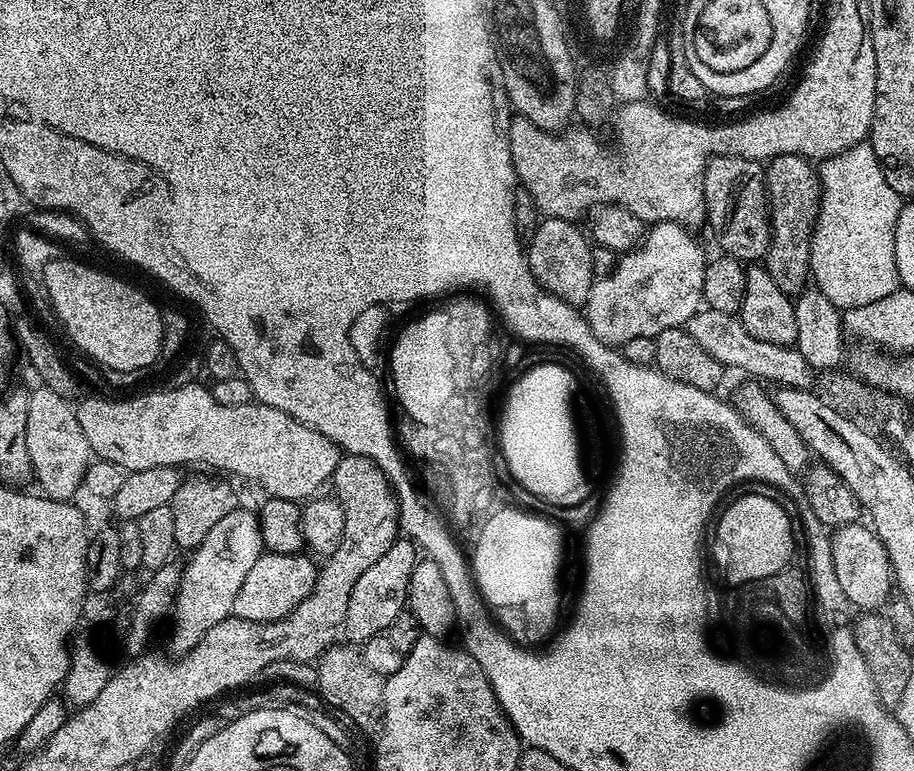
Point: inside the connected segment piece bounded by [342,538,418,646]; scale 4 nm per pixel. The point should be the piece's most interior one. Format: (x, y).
(378, 597)

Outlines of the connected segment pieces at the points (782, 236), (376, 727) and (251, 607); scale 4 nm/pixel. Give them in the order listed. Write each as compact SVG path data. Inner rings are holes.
M774 156L766 168L766 191L772 226L772 240L768 244L768 253L762 258L762 264L763 267L767 268L770 278L774 278L778 290L782 290L788 296L796 298L810 284L812 230L814 227L814 213L818 207L817 169L803 156Z
M337 642L321 654L316 665L316 688L320 696L332 708L349 716L366 735L379 737L384 728L384 681L385 677L374 674L366 666L363 651L348 642Z
M265 551L239 587L231 615L254 622L281 620L283 616L290 615L316 589L318 564L315 562L317 563L308 554L278 554Z

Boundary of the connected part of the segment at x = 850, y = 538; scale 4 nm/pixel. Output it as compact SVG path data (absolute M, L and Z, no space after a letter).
M865 523L839 525L831 535L831 557L834 558L834 572L838 586L846 594L847 600L855 609L865 612L877 611L886 600L894 586L894 577L886 554L885 546L875 531Z

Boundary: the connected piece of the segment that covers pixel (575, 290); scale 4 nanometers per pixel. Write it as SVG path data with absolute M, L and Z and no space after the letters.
M554 218L541 219L536 225L532 239L527 241L526 255L528 265L534 278L548 292L553 292L559 300L565 300L573 306L584 306L592 289L594 275L591 264L593 245L589 237L576 229L577 225L570 220Z

